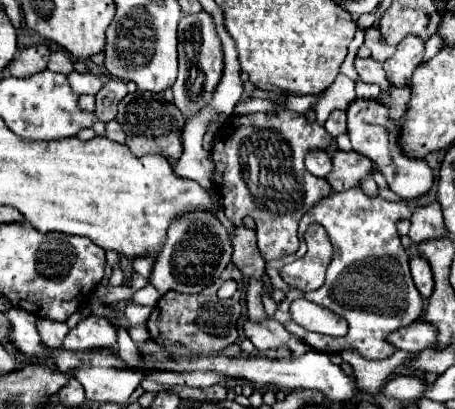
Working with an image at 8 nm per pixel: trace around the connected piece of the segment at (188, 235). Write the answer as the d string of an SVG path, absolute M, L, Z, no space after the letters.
M196 210L192 214L180 214L168 228L166 242L156 256L150 284L160 292L166 294L168 290L184 292L184 294L198 294L204 288L212 286L224 268L232 262L232 244L230 234L208 210Z

